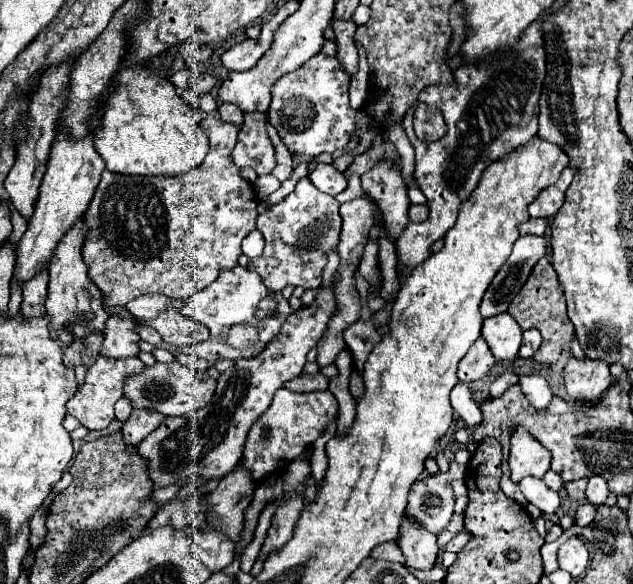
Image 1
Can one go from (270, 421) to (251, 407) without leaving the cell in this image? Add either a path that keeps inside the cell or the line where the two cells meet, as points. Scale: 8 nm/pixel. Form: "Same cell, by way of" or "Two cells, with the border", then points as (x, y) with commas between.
Two cells, with the border (239, 466), (249, 430), (253, 427), (255, 420), (262, 416), (265, 410), (269, 409), (274, 393), (284, 387)

